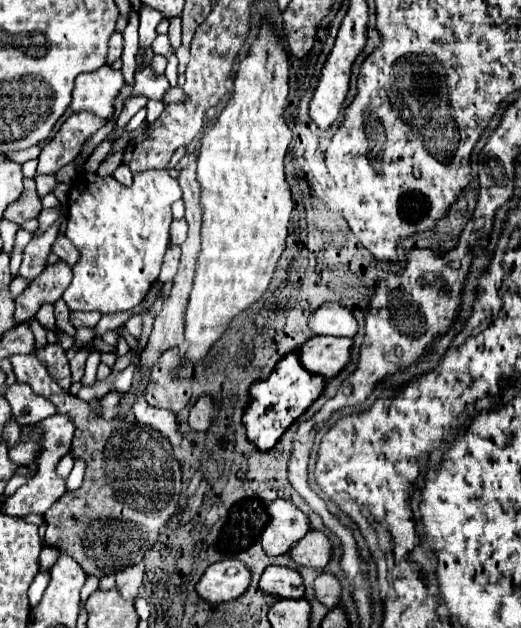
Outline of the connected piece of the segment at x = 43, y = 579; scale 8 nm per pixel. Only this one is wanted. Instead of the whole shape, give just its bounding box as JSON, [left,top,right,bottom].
[28,572,50,608]

